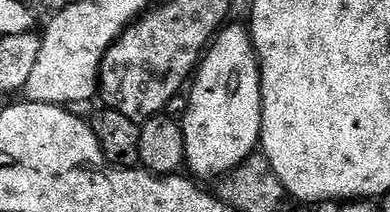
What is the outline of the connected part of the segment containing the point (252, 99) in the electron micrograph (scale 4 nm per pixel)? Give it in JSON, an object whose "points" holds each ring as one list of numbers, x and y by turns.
{"points":[[231,23,221,26,205,50,190,83,192,92,188,95,188,112,182,118,184,161,187,170,192,170,191,174,200,181,227,175,260,147,264,112,260,60,256,57,249,28]]}

